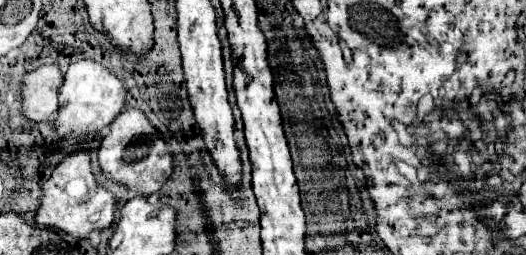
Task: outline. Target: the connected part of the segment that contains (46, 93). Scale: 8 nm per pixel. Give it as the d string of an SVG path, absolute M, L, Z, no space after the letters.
M41 65L35 71L25 73L23 77L23 113L31 119L31 121L45 121L51 115L57 113L59 109L59 89L63 85L63 73L57 65Z

